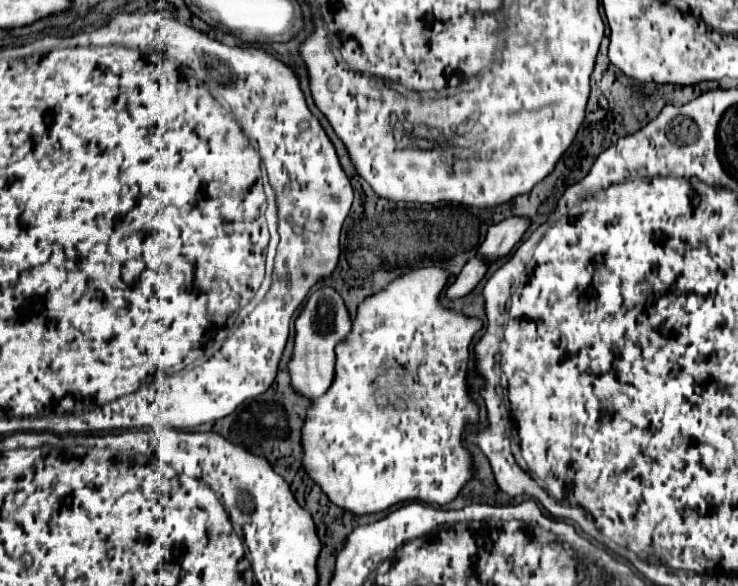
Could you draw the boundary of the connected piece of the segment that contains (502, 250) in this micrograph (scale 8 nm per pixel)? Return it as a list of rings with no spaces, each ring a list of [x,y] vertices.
[[[509,217],[509,219],[503,219],[501,223],[491,225],[489,237],[485,237],[477,255],[485,263],[499,261],[521,241],[527,227],[529,227],[529,219],[525,219],[525,217]]]

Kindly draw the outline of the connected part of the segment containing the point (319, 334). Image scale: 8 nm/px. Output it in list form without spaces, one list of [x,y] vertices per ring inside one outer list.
[[[323,285],[315,287],[301,315],[295,321],[295,347],[291,361],[287,365],[291,385],[301,397],[313,401],[325,395],[325,391],[329,391],[335,377],[335,347],[347,339],[349,331],[351,331],[351,319],[341,295],[337,295],[337,291],[333,291],[331,287]]]

